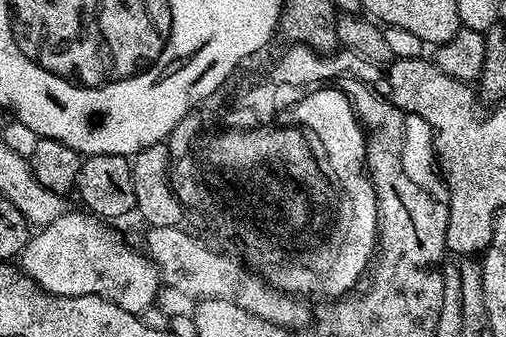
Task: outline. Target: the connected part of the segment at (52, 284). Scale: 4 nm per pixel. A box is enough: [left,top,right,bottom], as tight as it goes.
[18,212,162,315]

